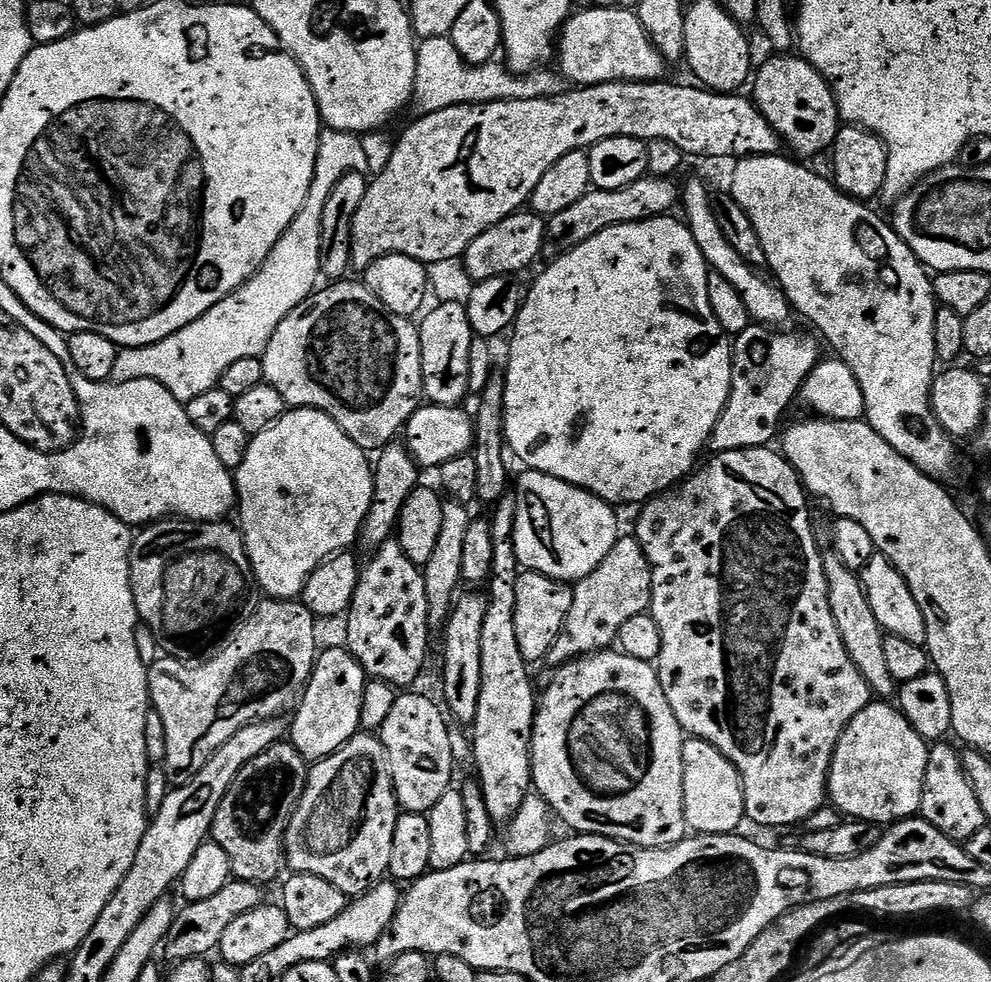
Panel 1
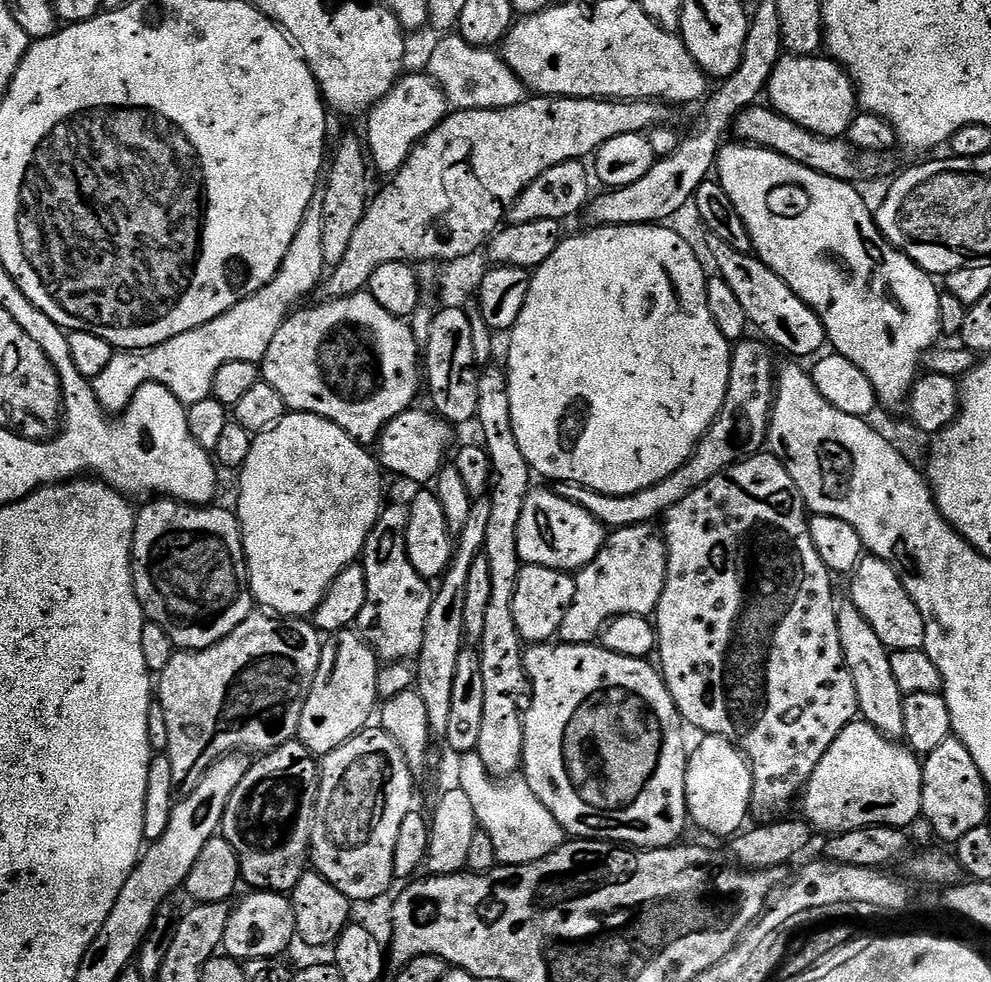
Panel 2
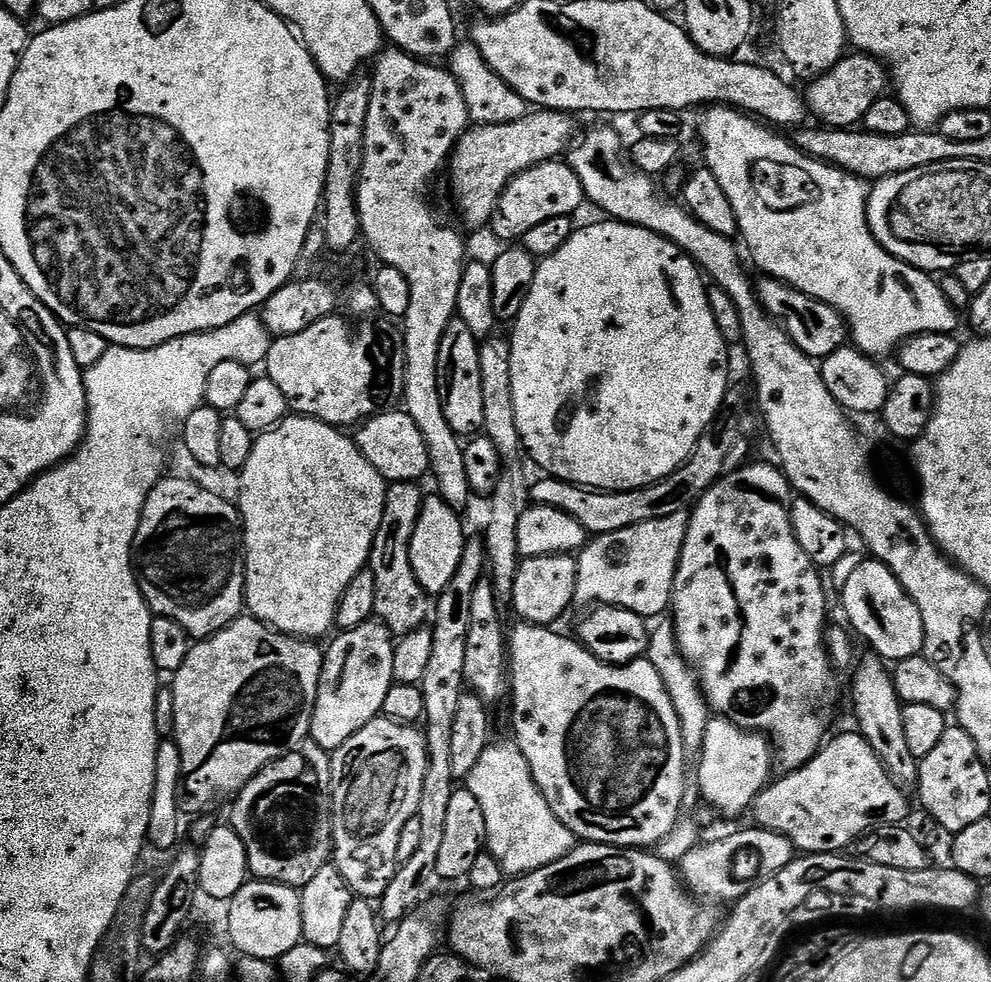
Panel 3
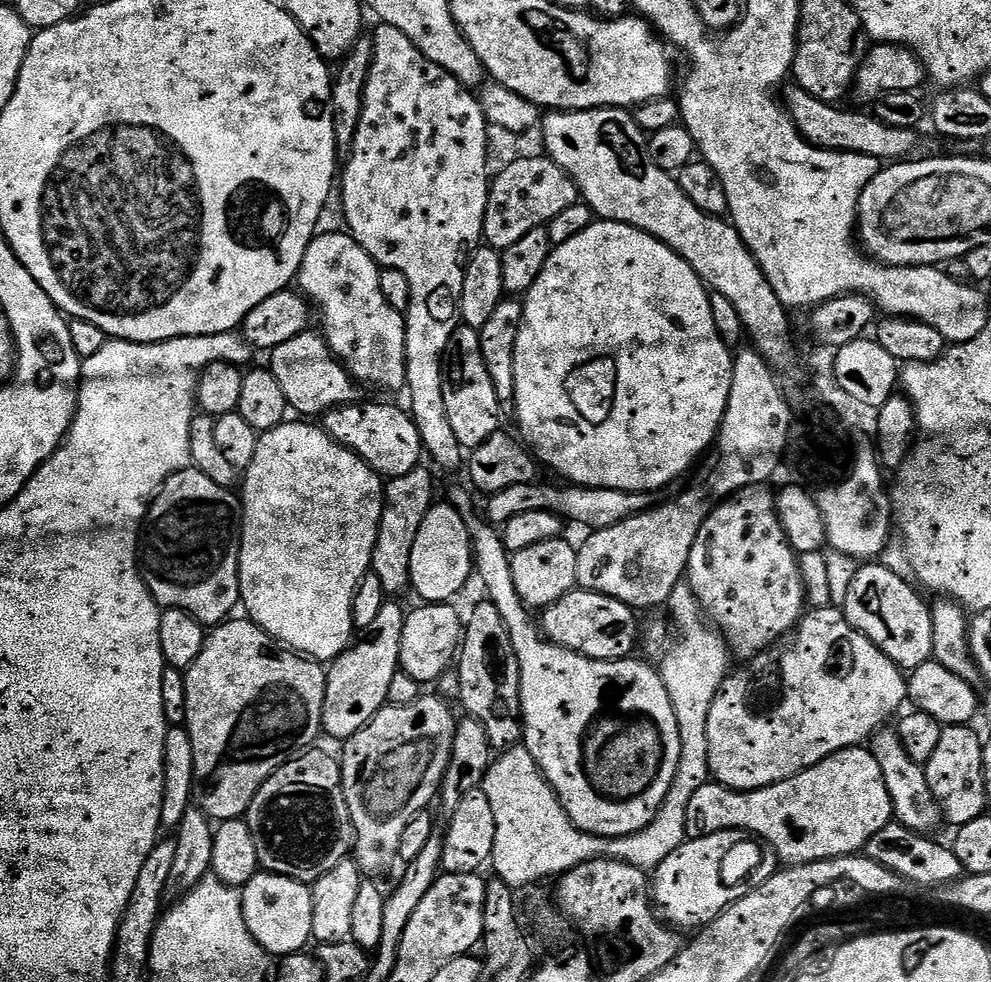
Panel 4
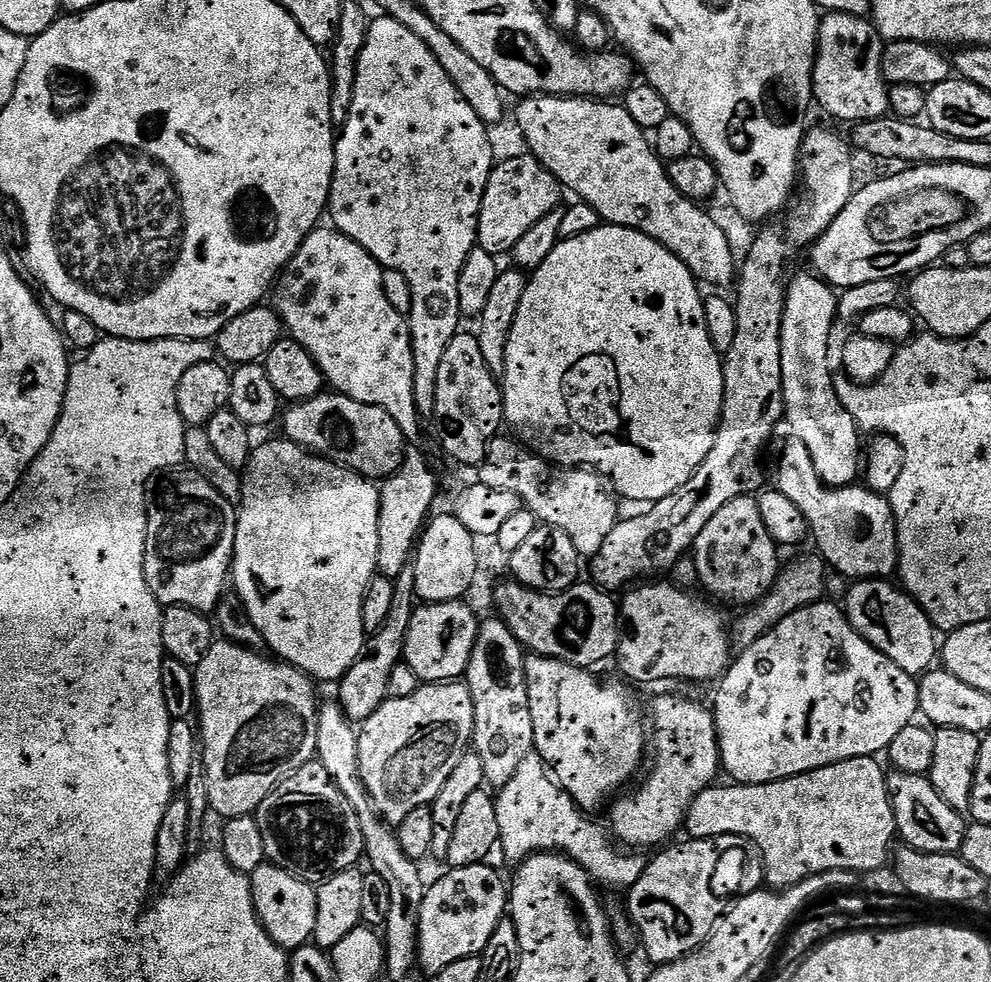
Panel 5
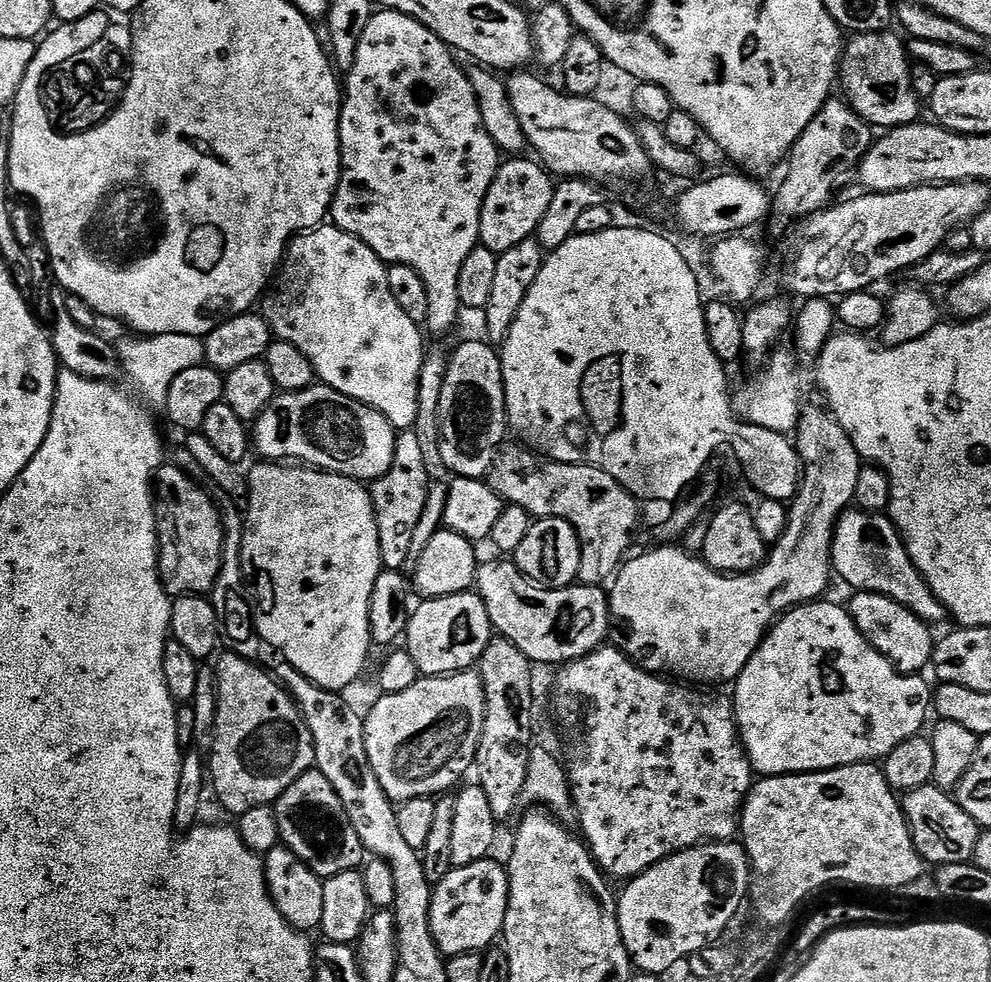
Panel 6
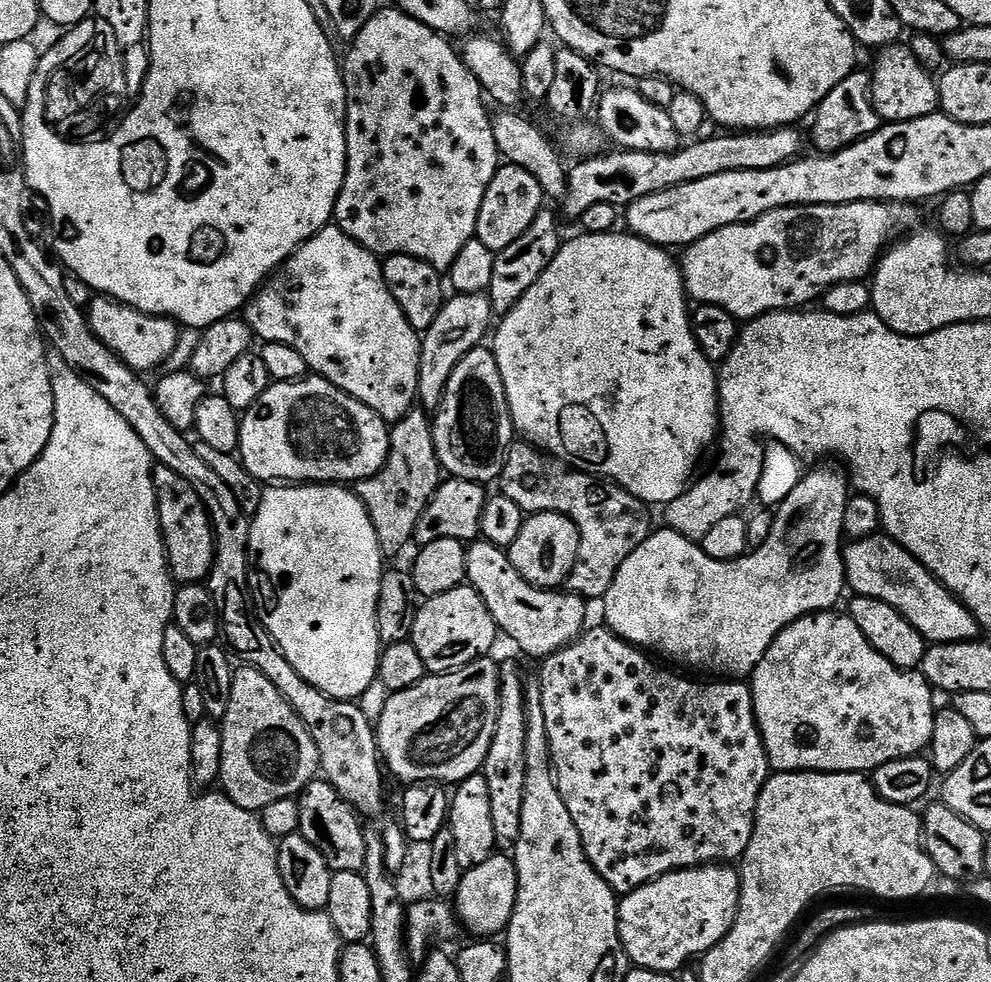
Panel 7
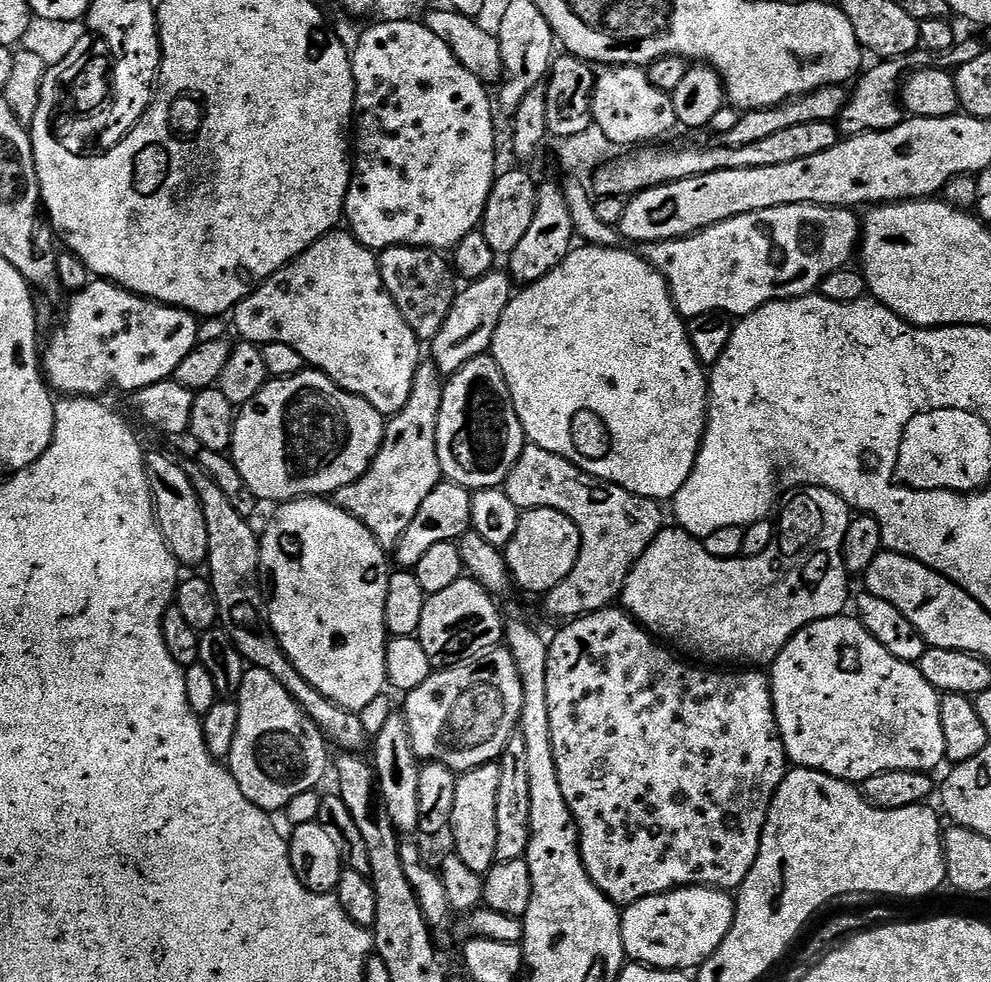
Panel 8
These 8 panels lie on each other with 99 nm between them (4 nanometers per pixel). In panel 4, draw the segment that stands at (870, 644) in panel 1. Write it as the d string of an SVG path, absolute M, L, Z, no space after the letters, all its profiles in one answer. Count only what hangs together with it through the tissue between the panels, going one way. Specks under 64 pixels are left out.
M884 726L874 733L870 741L870 750L874 754L874 762L878 762L878 767L882 770L882 778L890 794L895 823L906 826L912 832L935 833L935 828L942 824L942 817L936 799L930 794L924 769L914 762L914 758L910 758L910 754L906 754L906 746L902 746L899 731L892 729L891 732L890 729L891 727Z

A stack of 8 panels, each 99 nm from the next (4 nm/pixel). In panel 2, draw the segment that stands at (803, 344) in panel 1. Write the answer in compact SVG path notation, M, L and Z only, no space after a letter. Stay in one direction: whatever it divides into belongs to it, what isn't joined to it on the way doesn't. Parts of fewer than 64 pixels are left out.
M745 338L733 347L730 382L722 410L716 415L716 421L712 423L708 433L697 442L690 459L681 468L674 470L670 478L646 490L638 490L625 496L607 496L581 484L561 483L558 488L560 496L573 500L594 514L608 530L635 524L652 524L659 521L664 513L670 510L670 506L678 506L678 502L682 502L686 494L694 494L698 486L710 482L714 474L726 470L740 460L745 460L747 456L757 455L765 447L768 438L768 421L772 418L777 373L774 368L772 372L773 349L763 339L752 339Z

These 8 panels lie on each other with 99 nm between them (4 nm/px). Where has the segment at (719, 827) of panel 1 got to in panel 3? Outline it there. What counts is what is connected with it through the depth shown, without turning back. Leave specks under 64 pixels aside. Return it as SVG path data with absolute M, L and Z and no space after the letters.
M727 718L709 719L698 759L700 792L713 804L711 807L724 816L740 816L747 808L749 811L757 796L768 787L768 775L774 769L774 749L769 737L755 730L739 728Z

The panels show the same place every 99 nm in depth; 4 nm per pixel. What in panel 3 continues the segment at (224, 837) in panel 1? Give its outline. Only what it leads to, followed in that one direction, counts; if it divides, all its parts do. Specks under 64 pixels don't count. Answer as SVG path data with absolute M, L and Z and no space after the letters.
M305 742L282 758L270 762L245 786L232 804L230 827L245 846L248 871L257 880L285 884L288 888L302 889L318 870L332 858L332 758L324 748Z

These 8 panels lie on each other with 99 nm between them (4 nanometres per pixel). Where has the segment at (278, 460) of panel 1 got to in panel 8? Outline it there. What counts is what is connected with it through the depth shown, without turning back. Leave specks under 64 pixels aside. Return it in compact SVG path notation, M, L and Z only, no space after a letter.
M305 496L299 500L289 500L281 503L280 508L276 512L276 517L265 526L264 532L260 536L260 570L261 573L272 583L272 597L269 595L266 600L266 611L268 613L268 624L274 630L274 634L278 638L278 642L282 646L282 650L290 658L290 662L294 662L294 666L298 670L298 674L302 674L302 678L306 678L306 682L310 682L310 686L314 686L314 690L318 690L330 702L334 702L338 706L348 708L357 714L363 713L363 708L368 708L380 696L380 691L385 691L388 683L388 675L386 674L386 646L390 639L388 629L384 626L384 615L386 614L386 590L388 589L388 577L390 575L390 567L388 568L388 560L385 549L380 547L380 543L370 534L370 530L366 530L366 526L362 526L362 522L358 522L358 518L354 518L345 508L341 508L339 504L328 498L317 498L314 496Z

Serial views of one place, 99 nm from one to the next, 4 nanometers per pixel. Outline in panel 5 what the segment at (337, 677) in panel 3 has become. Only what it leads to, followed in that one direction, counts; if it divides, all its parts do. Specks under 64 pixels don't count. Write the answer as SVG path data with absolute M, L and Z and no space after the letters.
M412 567L404 568L402 574L398 574L394 578L394 583L396 585L394 606L390 610L390 618L386 618L380 631L371 637L370 648L373 648L373 652L369 651L367 654L361 655L360 659L354 662L354 666L350 666L348 673L338 682L338 688L340 688L338 702L348 715L348 719L353 722L368 720L370 714L374 714L374 710L378 710L378 706L384 703L388 694L386 682L390 678L390 670L402 660L404 635L410 626L410 618L414 611L412 600L417 599Z

